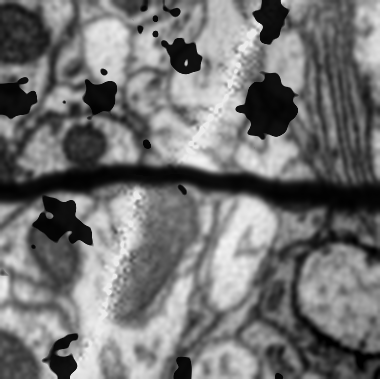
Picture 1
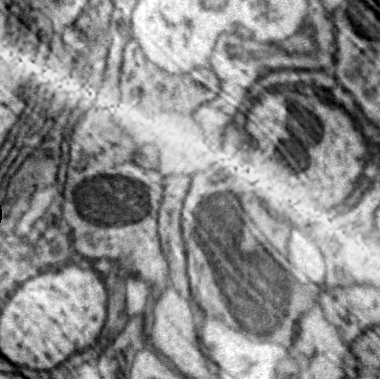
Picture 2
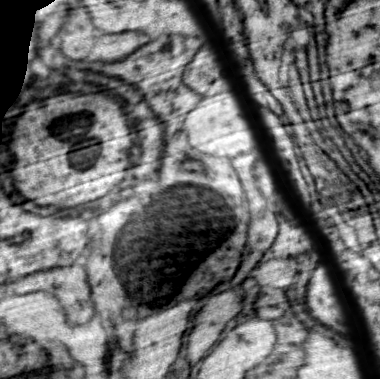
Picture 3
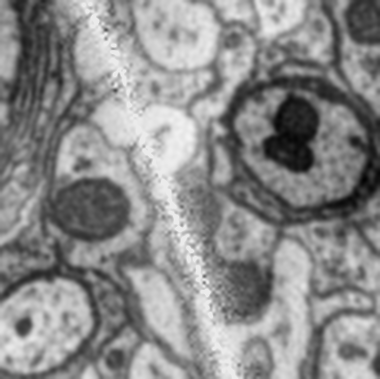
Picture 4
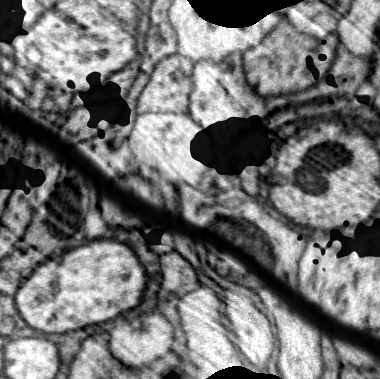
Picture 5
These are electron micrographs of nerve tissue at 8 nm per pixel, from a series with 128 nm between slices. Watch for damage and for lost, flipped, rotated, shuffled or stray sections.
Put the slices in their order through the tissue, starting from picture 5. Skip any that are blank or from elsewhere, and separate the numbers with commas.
5, 3, 2, 4, 1

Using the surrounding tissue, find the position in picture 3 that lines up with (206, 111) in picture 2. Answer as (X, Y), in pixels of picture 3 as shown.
(191, 103)

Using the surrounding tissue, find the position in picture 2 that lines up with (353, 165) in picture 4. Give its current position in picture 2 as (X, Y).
(342, 171)

